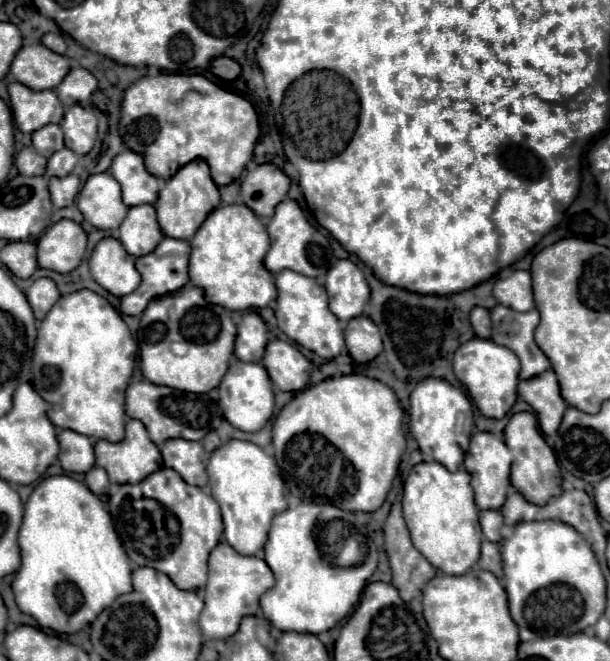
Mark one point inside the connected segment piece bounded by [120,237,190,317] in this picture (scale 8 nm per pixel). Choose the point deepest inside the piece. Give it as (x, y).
(166, 270)

